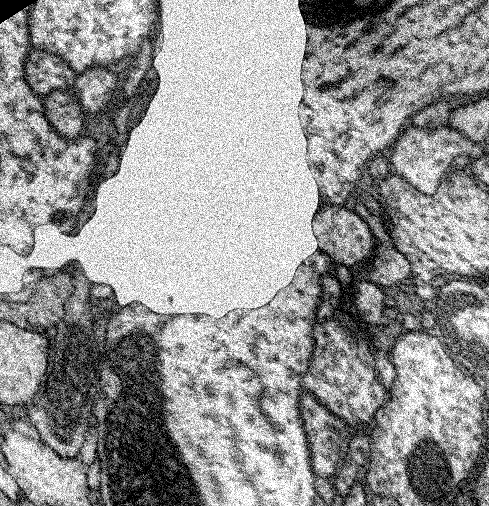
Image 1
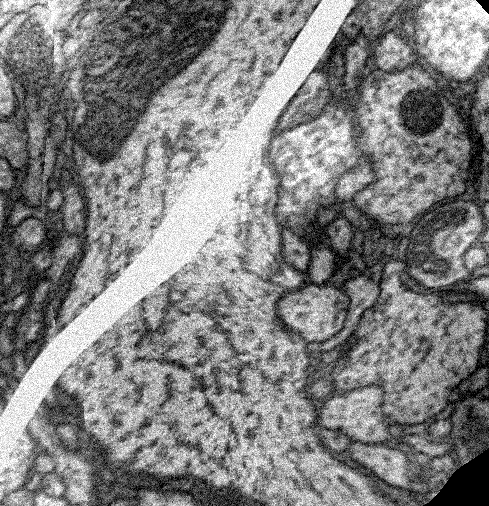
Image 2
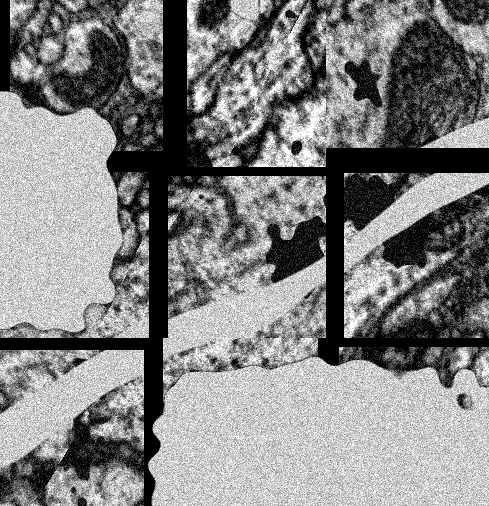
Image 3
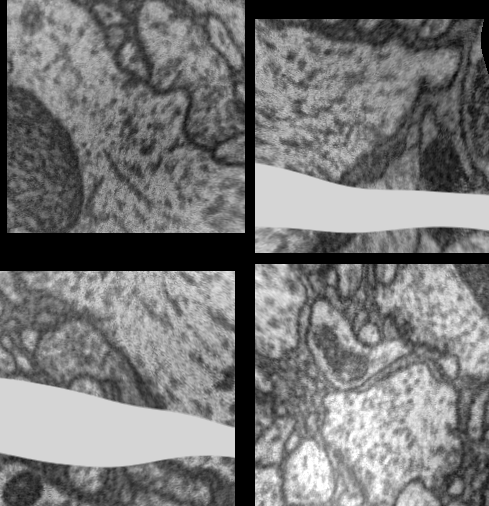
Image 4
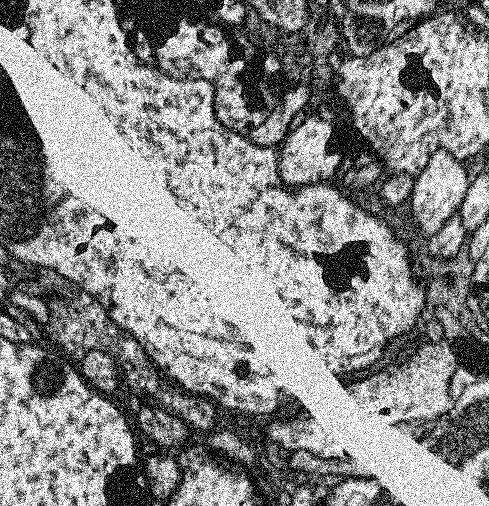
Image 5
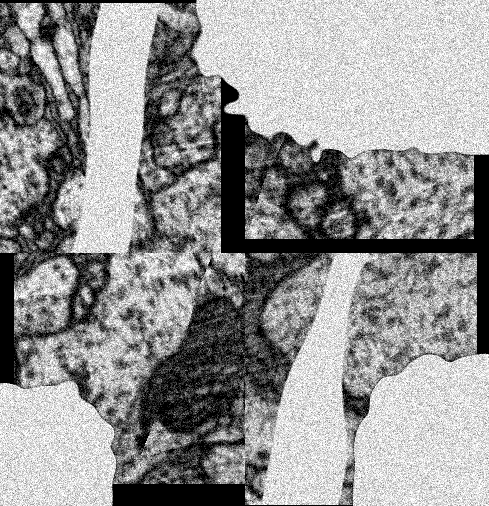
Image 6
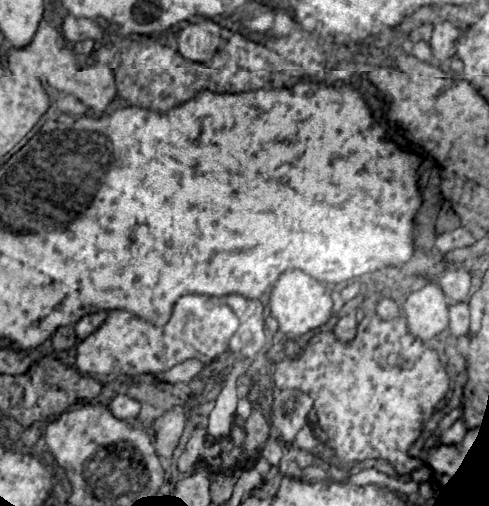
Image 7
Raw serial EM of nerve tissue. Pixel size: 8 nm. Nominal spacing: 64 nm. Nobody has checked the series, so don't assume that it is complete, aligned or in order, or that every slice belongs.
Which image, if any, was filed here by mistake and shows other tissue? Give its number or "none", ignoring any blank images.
none

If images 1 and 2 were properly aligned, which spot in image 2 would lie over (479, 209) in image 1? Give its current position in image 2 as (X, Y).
(434, 387)

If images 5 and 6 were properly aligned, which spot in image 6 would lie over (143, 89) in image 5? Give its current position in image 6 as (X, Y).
(88, 350)

